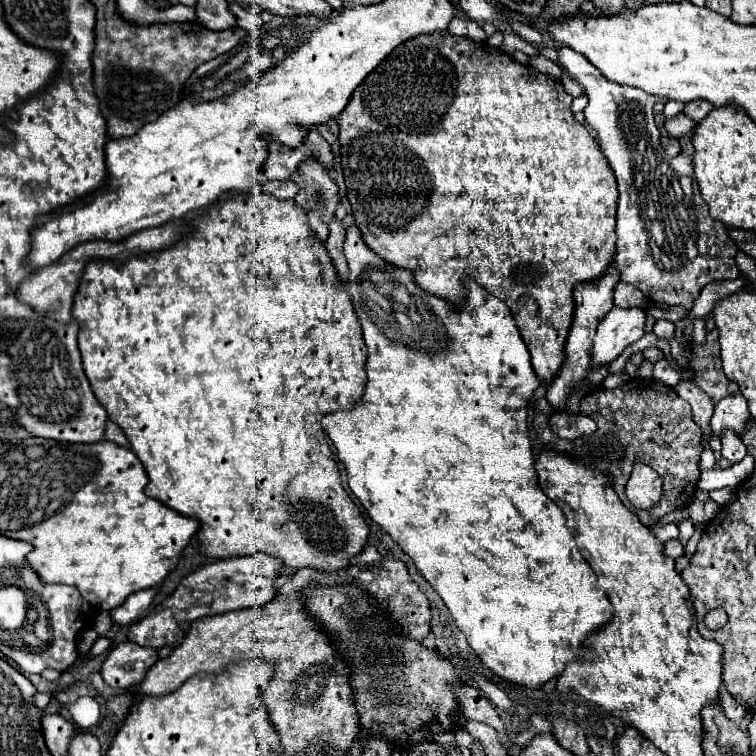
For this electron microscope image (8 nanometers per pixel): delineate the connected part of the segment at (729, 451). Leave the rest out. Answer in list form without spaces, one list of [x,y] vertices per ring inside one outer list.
[[[731,430],[723,432],[721,442],[723,442],[721,454],[723,454],[723,458],[727,458],[727,460],[731,460],[731,462],[739,462],[739,460],[747,454],[745,444],[741,442],[741,438],[739,438],[735,432],[731,432]]]

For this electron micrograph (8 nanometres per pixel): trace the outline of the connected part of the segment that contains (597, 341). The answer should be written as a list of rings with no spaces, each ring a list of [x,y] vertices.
[[[613,308],[607,318],[603,318],[601,328],[593,338],[593,362],[595,366],[613,362],[623,348],[637,342],[645,334],[645,310],[633,308]]]

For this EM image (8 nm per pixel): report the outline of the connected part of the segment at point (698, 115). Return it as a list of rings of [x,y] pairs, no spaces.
[[[693,100],[693,102],[685,104],[685,110],[683,112],[689,118],[693,118],[693,122],[701,122],[711,110],[713,110],[713,106],[709,102],[705,102],[705,100]]]

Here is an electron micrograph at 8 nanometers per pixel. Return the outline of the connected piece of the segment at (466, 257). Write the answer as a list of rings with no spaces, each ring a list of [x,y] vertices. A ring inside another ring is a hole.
[[[445,32],[421,34],[403,42],[365,78],[357,88],[357,94],[349,100],[345,112],[339,114],[339,142],[343,154],[343,174],[347,184],[347,198],[351,202],[355,224],[361,230],[365,244],[395,268],[413,272],[415,284],[421,290],[447,300],[449,304],[463,304],[465,280],[475,280],[489,294],[501,298],[513,312],[519,332],[531,352],[531,364],[537,378],[551,384],[565,360],[565,340],[573,324],[575,300],[573,288],[583,282],[599,280],[613,262],[615,256],[615,214],[617,214],[617,182],[607,158],[601,154],[595,138],[589,130],[573,118],[571,96],[565,92],[563,84],[547,74],[541,74],[533,66],[517,64],[509,54],[501,52],[483,42],[473,42],[469,38],[457,38]]]

